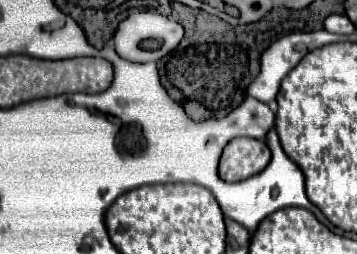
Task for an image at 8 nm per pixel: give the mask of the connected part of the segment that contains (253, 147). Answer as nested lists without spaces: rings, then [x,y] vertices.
[[[249,137],[231,139],[223,149],[219,161],[219,177],[229,183],[243,181],[263,171],[269,161],[271,161],[271,151],[267,149],[265,141]]]

